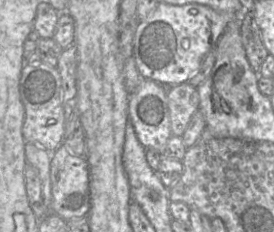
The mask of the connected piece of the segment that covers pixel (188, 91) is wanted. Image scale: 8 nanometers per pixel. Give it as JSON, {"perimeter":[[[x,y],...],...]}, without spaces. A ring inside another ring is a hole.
{"perimeter":[[[188,83],[174,85],[167,90],[172,135],[182,137],[192,116],[200,109],[196,87]]]}

